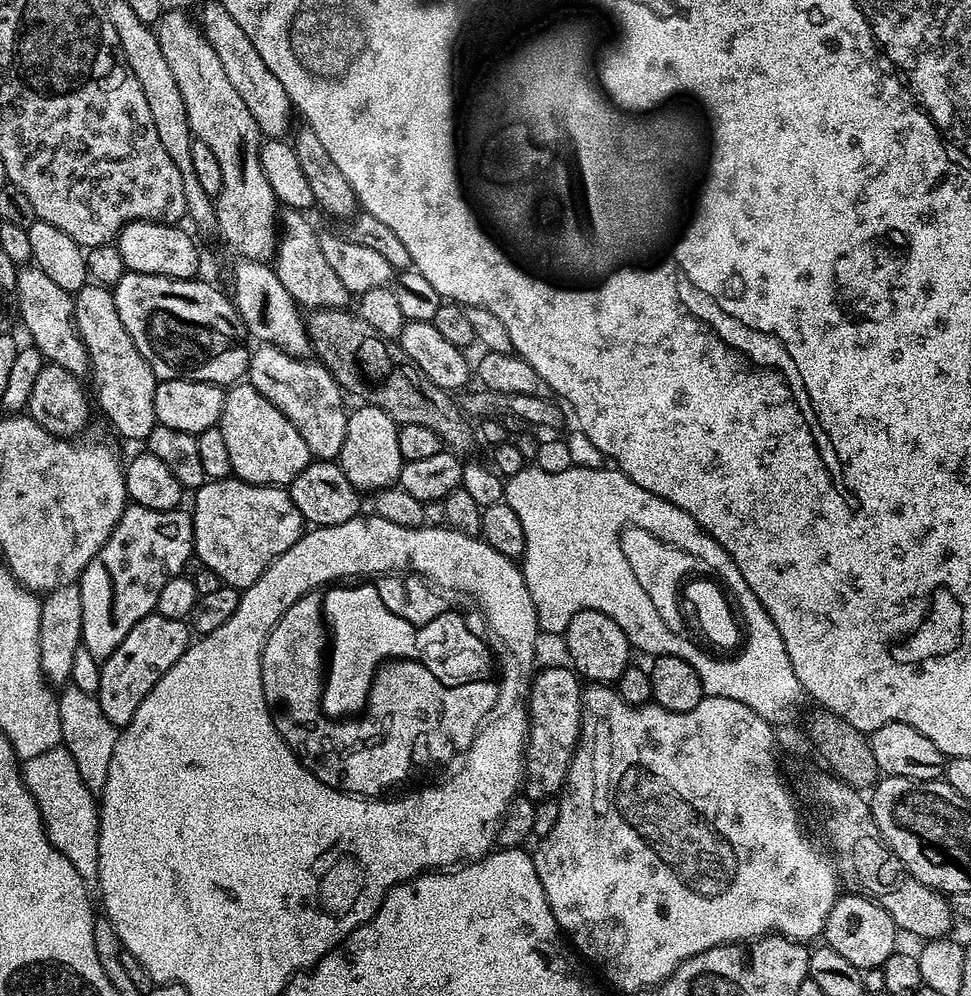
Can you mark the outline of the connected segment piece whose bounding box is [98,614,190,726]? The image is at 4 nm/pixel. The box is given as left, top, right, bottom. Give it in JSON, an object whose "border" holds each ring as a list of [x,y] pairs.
{"border":[[[153,614],[142,618],[126,638],[100,664],[101,684],[98,699],[102,706],[102,714],[110,718],[110,722],[117,726],[123,726],[134,718],[134,710],[142,706],[142,698],[154,690],[158,678],[182,658],[190,643],[190,628],[185,621],[166,618],[159,614]]]}

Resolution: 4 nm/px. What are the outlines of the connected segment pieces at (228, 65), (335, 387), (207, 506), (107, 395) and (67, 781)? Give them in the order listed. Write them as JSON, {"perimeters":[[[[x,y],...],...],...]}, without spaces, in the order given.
{"perimeters":[[[[219,2],[208,4],[198,16],[198,24],[202,29],[204,37],[214,46],[214,54],[218,54],[218,62],[222,62],[222,70],[226,70],[226,78],[230,78],[230,83],[234,85],[234,90],[238,90],[242,102],[246,102],[246,110],[254,114],[254,122],[260,129],[260,135],[264,138],[280,138],[285,135],[288,128],[288,119],[294,116],[292,100],[282,90],[282,82],[270,74],[266,62],[262,62],[262,54],[254,50],[254,42],[246,38],[242,31],[242,26],[226,14],[226,10]]],[[[260,344],[257,349],[257,352],[255,349],[248,357],[247,383],[253,384],[258,394],[274,402],[274,406],[278,406],[278,410],[282,410],[282,414],[286,414],[286,418],[294,422],[294,430],[302,434],[302,442],[306,442],[315,459],[336,460],[342,450],[342,442],[346,442],[346,422],[349,413],[349,409],[344,408],[346,396],[340,384],[328,373],[327,368],[315,359],[291,356],[281,348],[275,348],[273,344]]],[[[208,480],[202,487],[195,489],[196,505],[190,508],[192,514],[192,543],[194,554],[202,558],[205,568],[218,574],[221,585],[243,590],[258,582],[260,575],[306,531],[306,522],[294,506],[287,487],[271,484],[247,484],[244,480]]],[[[89,283],[75,293],[74,302],[76,328],[87,348],[90,374],[94,378],[95,401],[97,398],[101,410],[122,437],[147,441],[150,431],[157,425],[154,390],[158,381],[122,325],[111,289]]],[[[51,748],[46,754],[38,754],[38,758],[23,761],[22,775],[24,785],[30,790],[34,802],[40,811],[48,841],[66,858],[70,858],[70,866],[78,870],[88,888],[88,895],[96,898],[100,894],[100,879],[98,878],[98,834],[100,833],[100,813],[97,797],[88,789],[86,782],[82,782],[82,774],[78,774],[78,765],[65,748]]]]}

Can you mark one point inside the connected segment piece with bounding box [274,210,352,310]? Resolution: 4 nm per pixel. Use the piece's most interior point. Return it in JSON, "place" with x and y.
{"place":[298,259]}

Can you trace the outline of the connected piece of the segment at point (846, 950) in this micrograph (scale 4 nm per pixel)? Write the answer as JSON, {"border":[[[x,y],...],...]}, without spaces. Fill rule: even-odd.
{"border":[[[864,894],[856,895],[860,896],[841,895],[837,898],[826,918],[822,940],[827,947],[838,950],[838,954],[842,954],[842,958],[854,962],[854,966],[858,966],[862,970],[880,968],[886,962],[886,958],[890,958],[890,954],[897,951],[898,929],[890,918],[890,914],[886,914],[883,903]]]}

